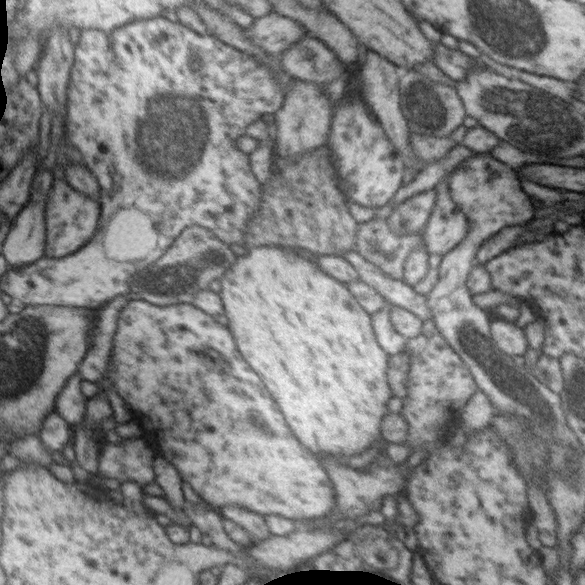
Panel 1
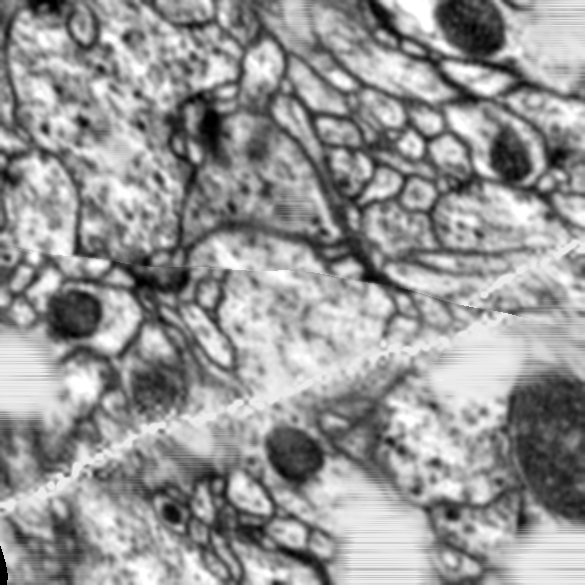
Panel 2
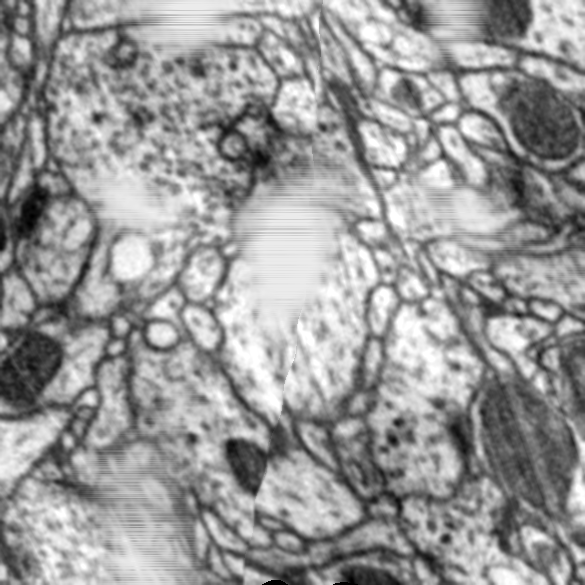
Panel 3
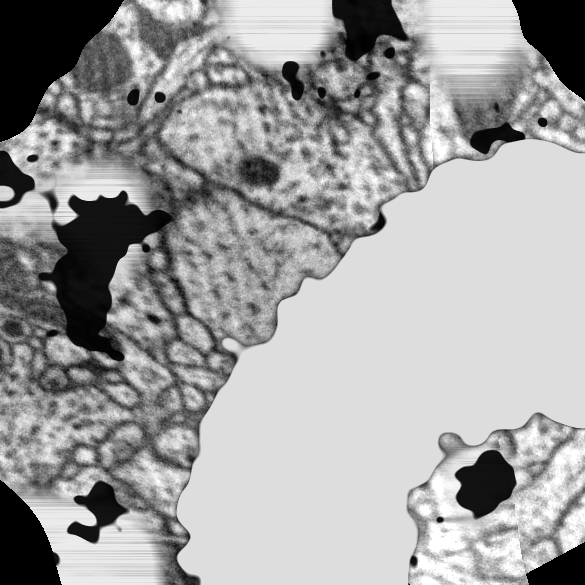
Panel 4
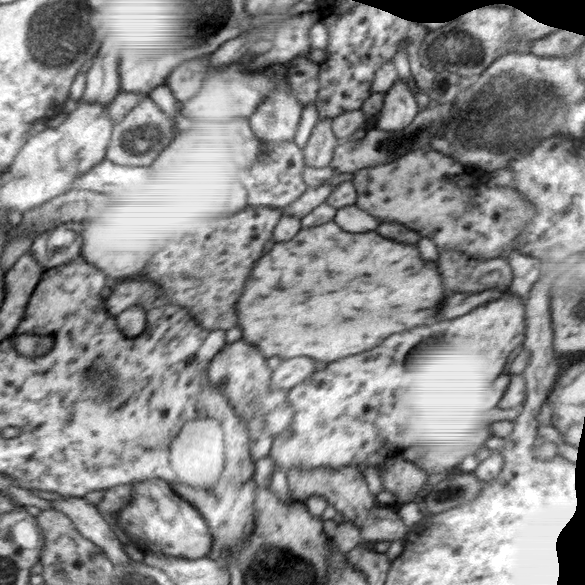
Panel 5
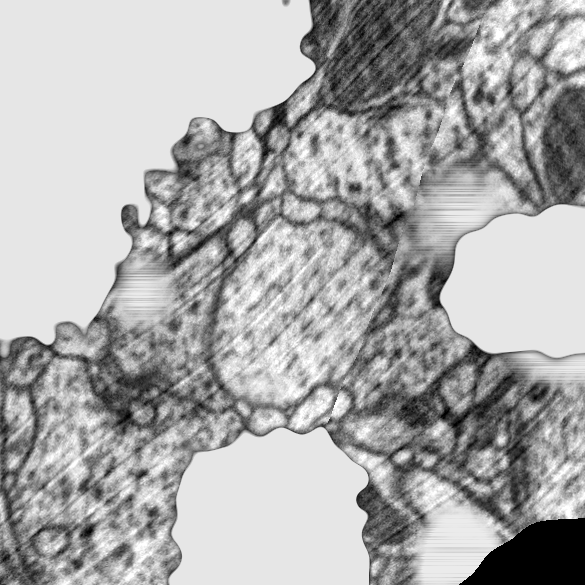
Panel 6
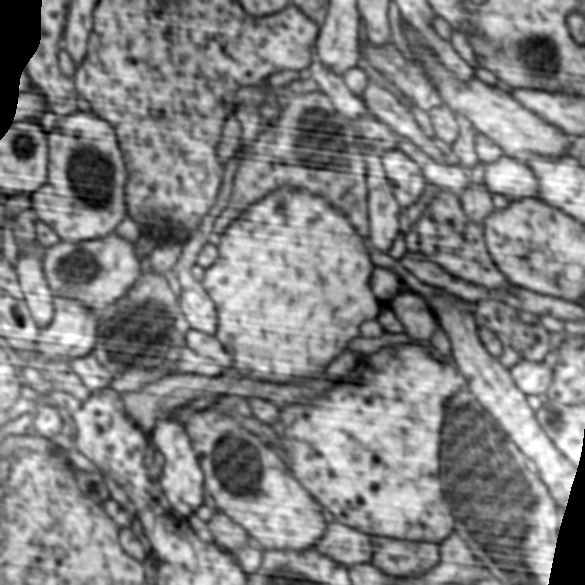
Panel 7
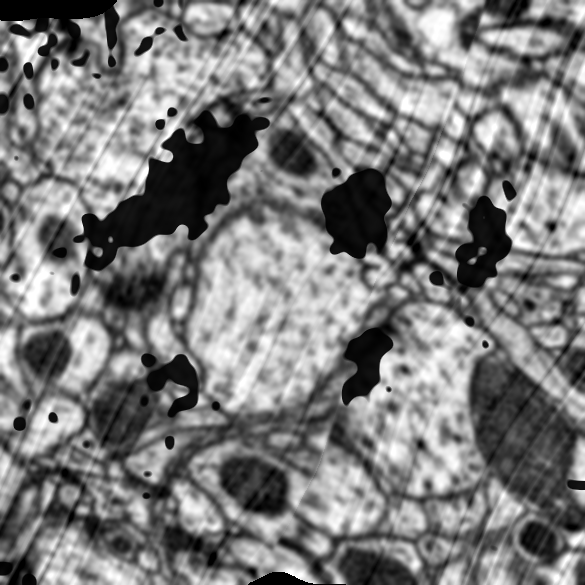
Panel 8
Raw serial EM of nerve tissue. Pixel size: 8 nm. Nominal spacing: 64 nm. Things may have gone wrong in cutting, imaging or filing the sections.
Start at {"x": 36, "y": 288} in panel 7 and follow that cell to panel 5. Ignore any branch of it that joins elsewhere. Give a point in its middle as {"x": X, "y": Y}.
{"x": 204, "y": 575}

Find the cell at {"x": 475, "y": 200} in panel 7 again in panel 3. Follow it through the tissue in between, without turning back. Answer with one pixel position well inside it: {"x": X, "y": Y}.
{"x": 442, "y": 176}

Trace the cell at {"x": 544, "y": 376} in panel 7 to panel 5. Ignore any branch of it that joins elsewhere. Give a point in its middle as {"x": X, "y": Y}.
{"x": 400, "y": 108}

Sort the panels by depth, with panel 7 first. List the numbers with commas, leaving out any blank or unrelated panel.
7, 8, 2, 6, 3, 5, 4, 1

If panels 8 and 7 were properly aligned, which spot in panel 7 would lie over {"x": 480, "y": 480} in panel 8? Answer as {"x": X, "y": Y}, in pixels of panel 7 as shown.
{"x": 439, "y": 530}

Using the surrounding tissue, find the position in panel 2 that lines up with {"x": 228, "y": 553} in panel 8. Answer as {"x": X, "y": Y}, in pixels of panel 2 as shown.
{"x": 272, "y": 534}

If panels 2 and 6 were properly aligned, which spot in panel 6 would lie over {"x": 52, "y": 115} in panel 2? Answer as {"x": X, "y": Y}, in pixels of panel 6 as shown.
{"x": 151, "y": 559}

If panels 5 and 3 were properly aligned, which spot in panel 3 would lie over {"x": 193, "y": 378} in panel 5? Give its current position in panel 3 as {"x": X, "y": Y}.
{"x": 191, "y": 230}

